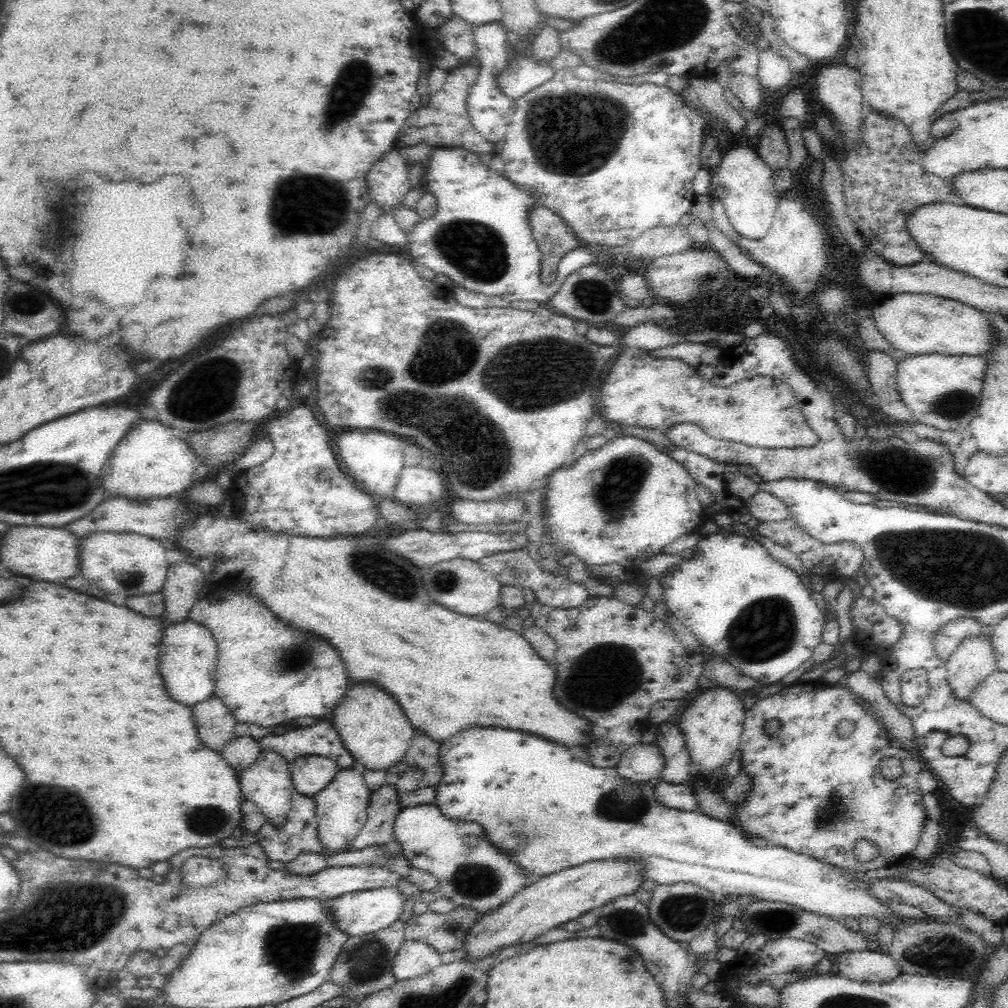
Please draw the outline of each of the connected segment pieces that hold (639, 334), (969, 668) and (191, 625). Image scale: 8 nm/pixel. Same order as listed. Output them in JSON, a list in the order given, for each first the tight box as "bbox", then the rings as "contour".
[{"bbox":[623,322,682,351],"contour":[[[648,322],[628,328],[623,340],[628,342],[630,348],[647,351],[666,348],[682,341],[678,334],[672,334],[670,330]]]},{"bbox":[946,636,998,702],"contour":[[[989,636],[966,638],[951,658],[947,659],[946,681],[952,695],[970,702],[981,682],[998,671]]]},{"bbox":[160,619,217,706],"contour":[[[189,619],[180,624],[170,624],[164,630],[160,644],[160,674],[168,696],[184,706],[194,706],[208,700],[214,694],[212,684],[216,680],[217,652],[214,637],[204,626]]]}]

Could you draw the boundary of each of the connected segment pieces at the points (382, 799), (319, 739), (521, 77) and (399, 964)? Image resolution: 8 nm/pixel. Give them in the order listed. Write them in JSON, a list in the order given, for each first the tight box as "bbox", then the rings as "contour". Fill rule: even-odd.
[{"bbox":[351,783,403,854],"contour":[[[386,783],[377,792],[369,796],[367,821],[358,836],[351,842],[351,850],[362,850],[366,846],[385,846],[391,854],[401,854],[400,843],[392,837],[392,825],[397,814],[403,809],[396,797],[394,785]]]},{"bbox":[257,722,355,769],"contour":[[[318,722],[306,728],[294,726],[290,732],[272,733],[258,738],[257,741],[260,752],[278,753],[284,757],[288,766],[297,758],[310,755],[324,755],[336,762],[340,769],[355,764],[332,722]]]},{"bbox":[496,52,554,102],"contour":[[[530,52],[513,53],[508,66],[499,74],[496,85],[500,91],[514,102],[522,98],[536,86],[547,83],[554,71],[549,63],[537,62]]]},{"bbox":[392,941,441,981],"contour":[[[405,941],[394,957],[392,972],[398,981],[416,978],[438,968],[440,958],[441,954],[426,943]]]}]

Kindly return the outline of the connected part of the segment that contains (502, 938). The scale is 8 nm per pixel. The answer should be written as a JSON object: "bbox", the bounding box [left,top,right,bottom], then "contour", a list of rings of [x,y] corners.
{"bbox":[463,862,642,960],"contour":[[[588,862],[531,881],[503,905],[491,909],[472,925],[463,944],[468,960],[478,960],[500,948],[530,942],[552,927],[574,920],[584,912],[604,906],[614,898],[634,894],[642,879],[637,862]]]}

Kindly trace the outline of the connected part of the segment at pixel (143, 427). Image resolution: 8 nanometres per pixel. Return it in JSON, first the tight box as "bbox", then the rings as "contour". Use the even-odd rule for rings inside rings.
{"bbox":[101,422,197,500],"contour":[[[138,422],[138,430],[130,432],[128,438],[124,438],[116,454],[108,458],[101,470],[101,484],[107,490],[109,496],[124,496],[134,500],[152,498],[174,498],[176,494],[184,494],[186,490],[196,482],[194,470],[197,466],[197,458],[187,440],[182,440],[172,434],[170,428],[158,424],[158,422]]]}

